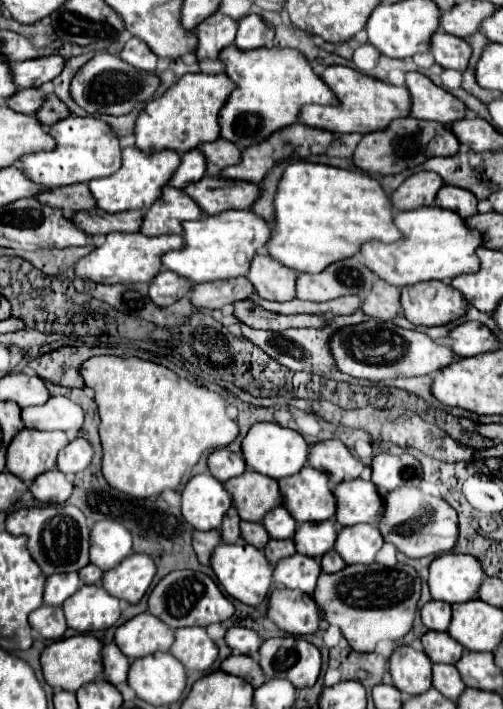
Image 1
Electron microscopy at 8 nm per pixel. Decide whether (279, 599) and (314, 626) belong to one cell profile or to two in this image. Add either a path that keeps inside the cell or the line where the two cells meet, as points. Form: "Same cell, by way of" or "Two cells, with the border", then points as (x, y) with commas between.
Same cell, by way of (305, 629)

